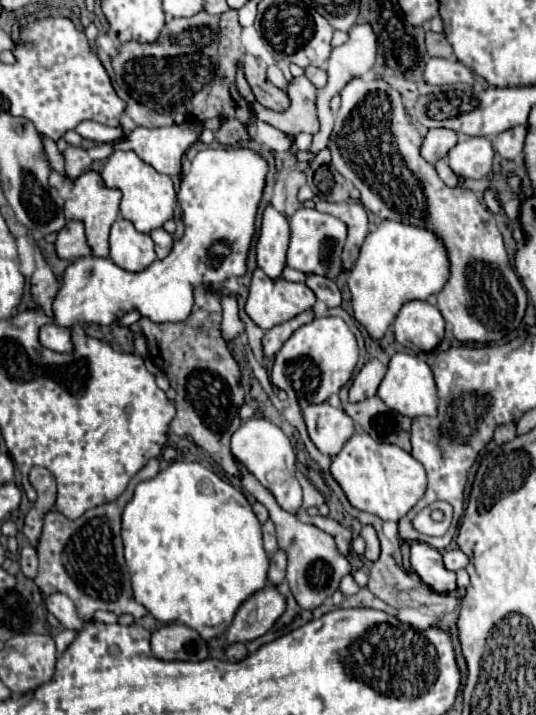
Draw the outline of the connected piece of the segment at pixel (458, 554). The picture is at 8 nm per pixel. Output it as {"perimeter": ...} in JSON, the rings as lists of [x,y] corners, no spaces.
{"perimeter":[[[452,549],[452,551],[446,551],[444,553],[444,567],[450,569],[450,571],[458,571],[458,569],[464,569],[468,565],[468,555],[460,549]]]}

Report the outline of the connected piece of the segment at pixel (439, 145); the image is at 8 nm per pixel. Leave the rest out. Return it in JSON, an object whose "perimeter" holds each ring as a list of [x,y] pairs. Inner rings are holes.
{"perimeter":[[[438,127],[438,129],[430,129],[424,137],[424,143],[422,143],[422,157],[430,163],[436,163],[438,159],[446,157],[446,153],[458,143],[458,133],[452,131],[452,129],[444,129],[444,127]]]}

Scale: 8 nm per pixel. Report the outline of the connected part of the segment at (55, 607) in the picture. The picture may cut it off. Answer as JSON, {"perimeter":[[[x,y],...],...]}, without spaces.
{"perimeter":[[[52,593],[46,597],[46,607],[48,611],[68,629],[76,629],[80,631],[84,627],[84,621],[80,621],[76,607],[72,603],[72,599],[64,593]]]}

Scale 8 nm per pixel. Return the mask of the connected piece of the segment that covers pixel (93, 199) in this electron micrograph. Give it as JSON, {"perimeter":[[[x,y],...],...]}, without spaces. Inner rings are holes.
{"perimeter":[[[90,169],[82,173],[78,179],[74,179],[72,193],[66,199],[64,213],[66,219],[78,219],[86,225],[86,237],[88,237],[88,245],[92,247],[92,253],[96,257],[108,257],[108,233],[112,223],[120,217],[120,189],[106,187],[100,173]]]}

